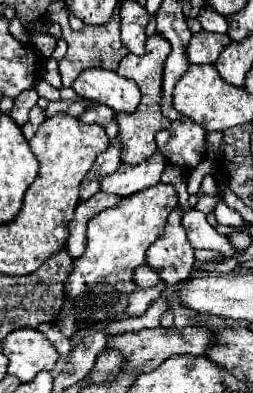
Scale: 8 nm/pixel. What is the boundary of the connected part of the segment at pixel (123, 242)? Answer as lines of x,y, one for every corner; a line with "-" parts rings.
155,184
147,188
147,192
135,192
119,202
115,208
107,208
101,214
97,214
89,224
87,224
87,244
85,244
85,254
73,260
73,270
63,282
65,288
65,300
73,304
75,310
93,310
95,320
83,320
79,322
79,332
87,332
91,326
107,320
107,318
121,318
129,306
129,296
135,292
137,282
133,280
133,272
137,266
145,264
145,254
147,248
153,244
163,234
165,222
169,212
177,206
177,192
171,184

